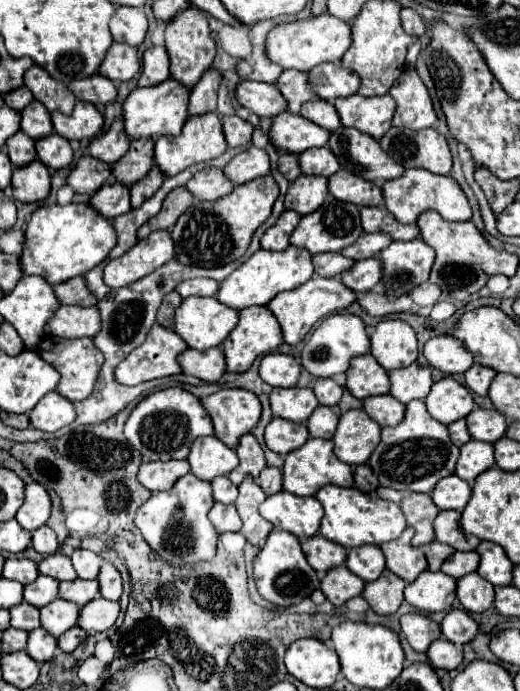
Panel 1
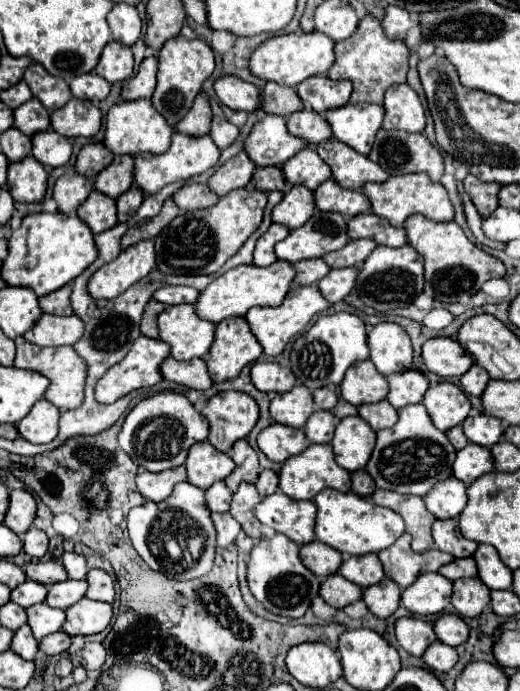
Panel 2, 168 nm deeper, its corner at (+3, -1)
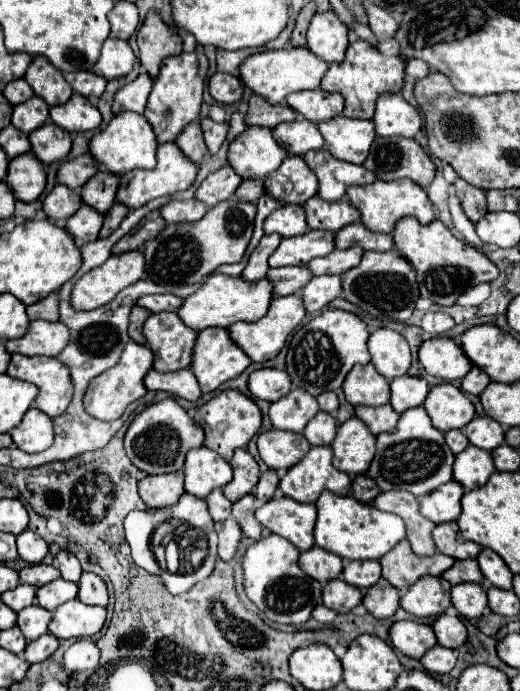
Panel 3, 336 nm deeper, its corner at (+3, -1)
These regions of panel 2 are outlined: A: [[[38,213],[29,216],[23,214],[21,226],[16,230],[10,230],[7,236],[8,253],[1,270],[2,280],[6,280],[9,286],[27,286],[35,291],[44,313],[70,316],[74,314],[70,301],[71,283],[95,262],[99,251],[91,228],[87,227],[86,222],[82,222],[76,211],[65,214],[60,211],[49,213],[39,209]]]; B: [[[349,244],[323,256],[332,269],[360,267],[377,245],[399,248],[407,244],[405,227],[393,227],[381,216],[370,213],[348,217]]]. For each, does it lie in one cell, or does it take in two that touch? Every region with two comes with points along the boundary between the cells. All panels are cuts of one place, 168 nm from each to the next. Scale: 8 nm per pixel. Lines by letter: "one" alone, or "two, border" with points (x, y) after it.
A: two, border (70, 284), (62, 285), (38, 297)
B: two, border (351, 240), (370, 238), (377, 244)

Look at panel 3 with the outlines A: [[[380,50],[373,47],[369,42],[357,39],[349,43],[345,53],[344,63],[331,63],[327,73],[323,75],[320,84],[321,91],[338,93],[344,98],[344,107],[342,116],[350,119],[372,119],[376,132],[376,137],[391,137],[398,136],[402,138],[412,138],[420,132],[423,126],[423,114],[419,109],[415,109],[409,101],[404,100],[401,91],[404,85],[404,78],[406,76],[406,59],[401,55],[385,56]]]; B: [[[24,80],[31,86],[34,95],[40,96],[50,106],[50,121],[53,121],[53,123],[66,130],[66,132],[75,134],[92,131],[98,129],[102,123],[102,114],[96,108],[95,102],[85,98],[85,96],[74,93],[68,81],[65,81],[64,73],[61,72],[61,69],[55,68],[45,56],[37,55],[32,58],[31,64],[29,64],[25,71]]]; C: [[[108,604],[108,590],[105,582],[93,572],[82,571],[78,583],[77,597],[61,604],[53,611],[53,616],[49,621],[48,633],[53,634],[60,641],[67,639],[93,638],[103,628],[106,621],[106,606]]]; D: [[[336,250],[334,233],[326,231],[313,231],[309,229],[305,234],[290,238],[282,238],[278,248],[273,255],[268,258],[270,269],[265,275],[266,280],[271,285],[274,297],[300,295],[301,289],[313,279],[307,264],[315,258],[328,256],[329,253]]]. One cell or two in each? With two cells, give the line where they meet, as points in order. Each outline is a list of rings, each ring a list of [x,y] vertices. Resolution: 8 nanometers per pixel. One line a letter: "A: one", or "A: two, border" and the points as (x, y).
A: two, border (399, 93), (385, 92), (375, 102), (372, 118)
B: two, border (74, 93), (67, 101), (50, 107)
C: two, border (76, 598), (83, 603), (105, 607)
D: two, border (306, 265), (285, 265), (270, 268)

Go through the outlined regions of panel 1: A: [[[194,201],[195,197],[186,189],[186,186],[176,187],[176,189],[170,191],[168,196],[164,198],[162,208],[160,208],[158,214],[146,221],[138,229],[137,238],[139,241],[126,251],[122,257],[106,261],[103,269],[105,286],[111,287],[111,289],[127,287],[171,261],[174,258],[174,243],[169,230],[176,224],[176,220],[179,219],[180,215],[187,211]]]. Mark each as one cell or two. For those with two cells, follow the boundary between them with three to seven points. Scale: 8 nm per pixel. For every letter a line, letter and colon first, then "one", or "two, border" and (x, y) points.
A: two, border (168, 230), (158, 229), (149, 232), (139, 240)

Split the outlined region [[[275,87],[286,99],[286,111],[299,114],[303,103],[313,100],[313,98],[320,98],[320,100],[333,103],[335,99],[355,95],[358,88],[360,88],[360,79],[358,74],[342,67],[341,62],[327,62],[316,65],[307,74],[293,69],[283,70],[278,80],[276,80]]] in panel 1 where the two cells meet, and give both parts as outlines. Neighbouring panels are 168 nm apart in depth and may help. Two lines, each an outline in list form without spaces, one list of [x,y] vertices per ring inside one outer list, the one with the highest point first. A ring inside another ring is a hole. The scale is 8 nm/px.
[[[341,62],[321,63],[308,71],[308,85],[320,100],[335,102],[335,99],[355,95],[360,88],[358,74],[342,67]]]
[[[293,69],[283,70],[276,80],[275,87],[286,99],[286,111],[289,113],[299,114],[303,103],[317,98],[309,89],[307,74]]]

